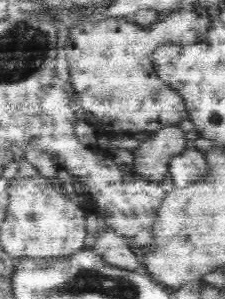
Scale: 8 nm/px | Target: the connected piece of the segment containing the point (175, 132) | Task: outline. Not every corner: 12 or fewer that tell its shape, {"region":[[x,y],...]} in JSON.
{"region":[[177,125],[141,137],[134,172],[152,183],[186,149]]}

